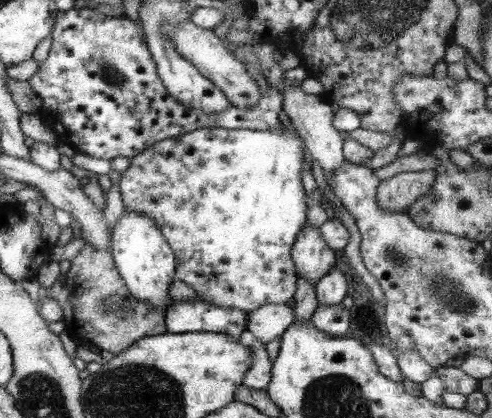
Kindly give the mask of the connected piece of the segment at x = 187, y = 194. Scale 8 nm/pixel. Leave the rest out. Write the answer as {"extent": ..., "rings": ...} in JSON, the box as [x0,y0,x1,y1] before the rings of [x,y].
{"extent":[118,125,310,312],"rings":[[[280,125],[279,130],[252,131],[243,129],[223,129],[222,127],[201,127],[190,133],[159,141],[143,150],[139,155],[130,158],[129,168],[119,178],[118,186],[127,211],[139,212],[151,217],[163,232],[168,244],[173,248],[176,261],[176,279],[183,281],[204,302],[217,307],[237,309],[250,312],[265,304],[286,304],[294,297],[298,275],[292,258],[292,247],[306,223],[306,213],[310,200],[305,196],[301,183],[301,167],[303,167],[303,150],[301,137],[293,128]]]}

